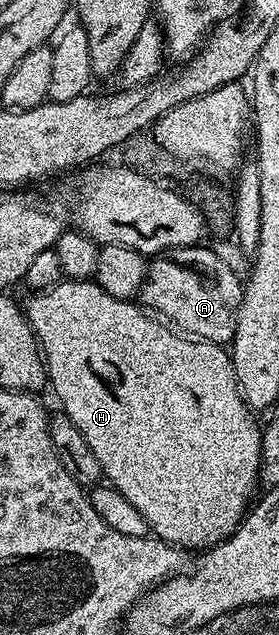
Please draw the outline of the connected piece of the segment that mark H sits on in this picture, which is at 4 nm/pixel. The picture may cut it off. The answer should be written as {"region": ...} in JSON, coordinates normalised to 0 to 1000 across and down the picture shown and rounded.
{"region":[[[226,439],[208,449],[129,460],[115,468],[125,469],[90,480],[90,491],[97,507],[125,523],[125,535],[140,540],[140,553],[154,557],[154,572],[168,576],[176,613],[197,617],[201,628],[226,636],[215,638],[222,649],[237,650],[244,660],[276,672],[276,679],[305,685],[305,698],[333,704],[333,717],[348,717],[348,729],[362,729],[369,751],[391,764],[430,775],[516,813],[530,835],[552,844],[599,852],[609,858],[659,868],[681,865],[728,868],[792,852],[810,852],[857,831],[857,822],[871,819],[918,781],[914,764],[932,762],[928,732],[943,702],[943,677],[932,665],[921,666],[900,658],[910,657],[903,646],[889,644],[871,627],[857,624],[857,605],[842,600],[842,580],[828,570],[824,554],[803,545],[767,543],[756,537],[645,528],[609,510],[559,502],[538,491],[502,485],[480,472],[437,474],[391,465],[333,439],[305,443]]]}

